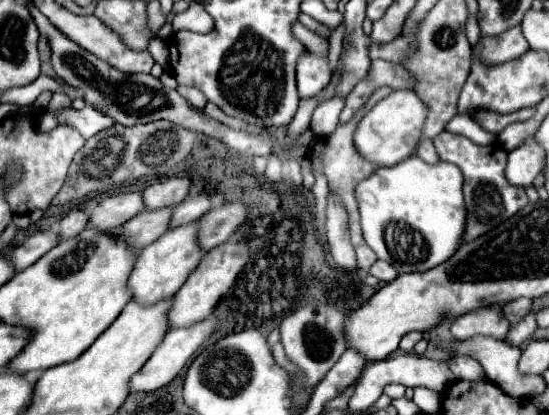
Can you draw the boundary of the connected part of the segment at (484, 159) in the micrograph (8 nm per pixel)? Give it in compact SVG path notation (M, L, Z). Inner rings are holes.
M443 131L433 139L433 145L439 151L439 157L447 163L453 163L461 169L465 181L463 181L463 193L467 203L467 227L465 227L465 243L473 241L475 237L487 233L489 229L497 227L505 219L513 217L525 203L529 203L527 193L521 187L511 187L505 179L505 163L507 163L507 151L499 145L483 147L475 145L463 135L455 135L449 131Z

